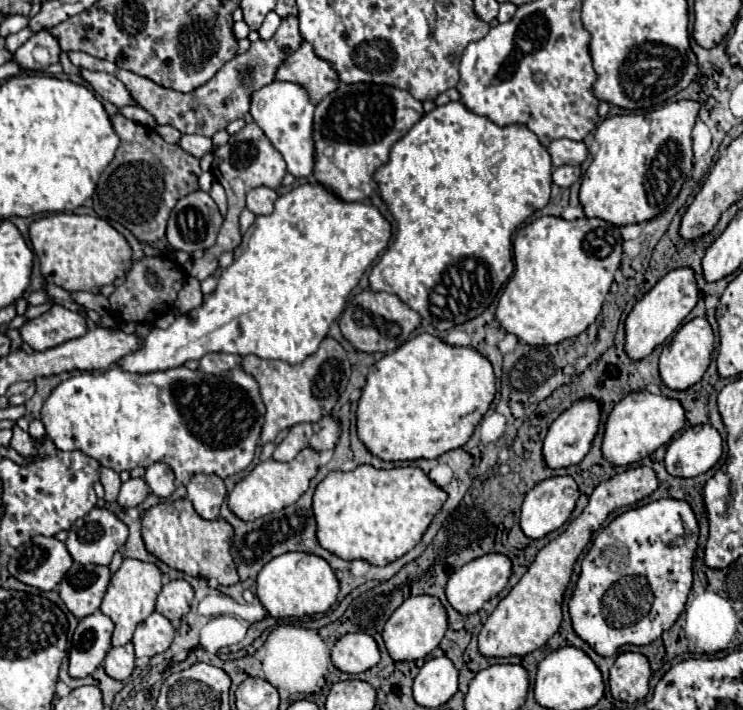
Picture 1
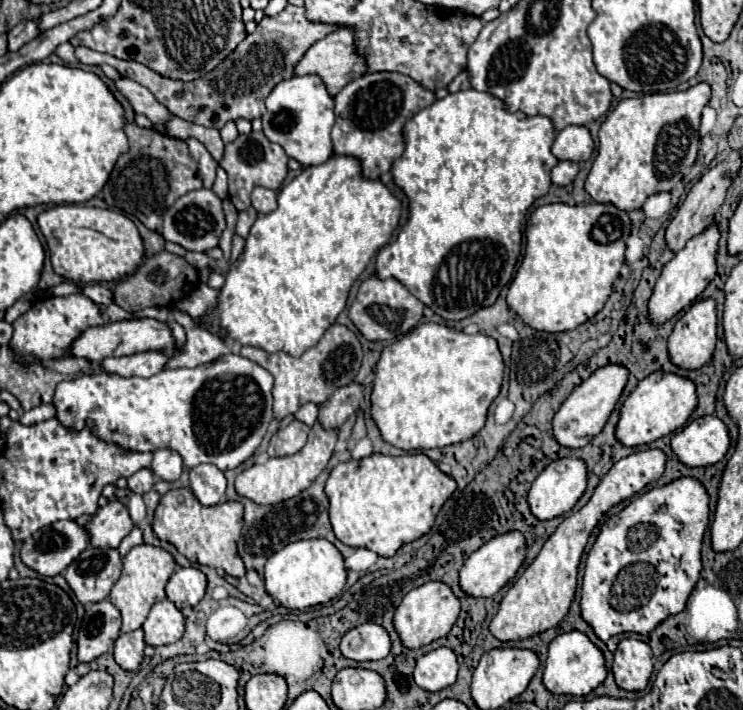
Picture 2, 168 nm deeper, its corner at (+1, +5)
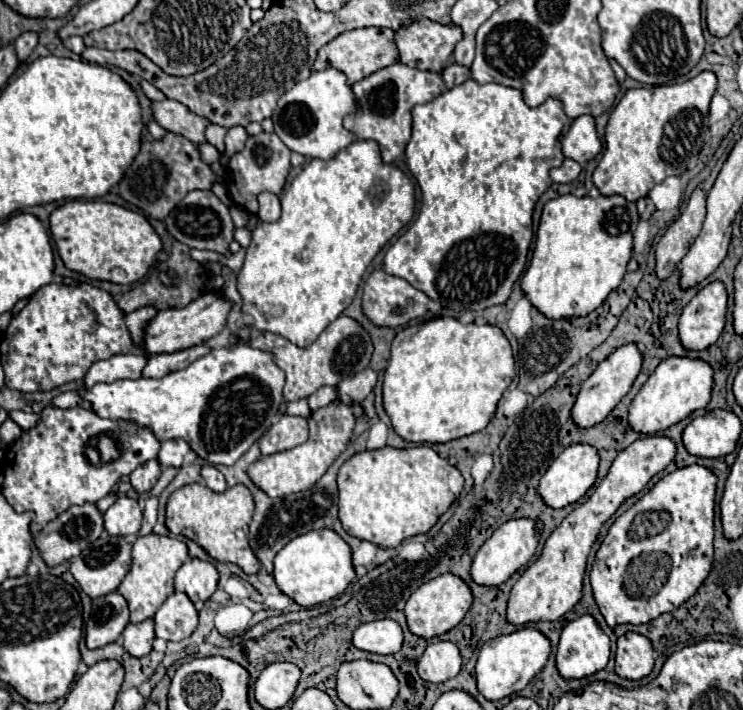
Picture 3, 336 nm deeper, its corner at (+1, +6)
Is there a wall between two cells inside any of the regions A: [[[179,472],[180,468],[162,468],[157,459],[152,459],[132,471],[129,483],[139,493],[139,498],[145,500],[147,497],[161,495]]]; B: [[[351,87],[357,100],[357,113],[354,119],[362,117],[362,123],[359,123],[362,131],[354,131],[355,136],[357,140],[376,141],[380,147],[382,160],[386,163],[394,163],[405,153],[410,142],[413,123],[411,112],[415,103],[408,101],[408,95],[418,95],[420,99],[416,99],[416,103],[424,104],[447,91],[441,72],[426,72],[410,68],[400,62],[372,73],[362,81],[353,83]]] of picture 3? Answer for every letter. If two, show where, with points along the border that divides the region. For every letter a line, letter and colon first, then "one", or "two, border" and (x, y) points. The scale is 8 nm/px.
A: two, border (163, 468), (152, 488), (139, 494)
B: one

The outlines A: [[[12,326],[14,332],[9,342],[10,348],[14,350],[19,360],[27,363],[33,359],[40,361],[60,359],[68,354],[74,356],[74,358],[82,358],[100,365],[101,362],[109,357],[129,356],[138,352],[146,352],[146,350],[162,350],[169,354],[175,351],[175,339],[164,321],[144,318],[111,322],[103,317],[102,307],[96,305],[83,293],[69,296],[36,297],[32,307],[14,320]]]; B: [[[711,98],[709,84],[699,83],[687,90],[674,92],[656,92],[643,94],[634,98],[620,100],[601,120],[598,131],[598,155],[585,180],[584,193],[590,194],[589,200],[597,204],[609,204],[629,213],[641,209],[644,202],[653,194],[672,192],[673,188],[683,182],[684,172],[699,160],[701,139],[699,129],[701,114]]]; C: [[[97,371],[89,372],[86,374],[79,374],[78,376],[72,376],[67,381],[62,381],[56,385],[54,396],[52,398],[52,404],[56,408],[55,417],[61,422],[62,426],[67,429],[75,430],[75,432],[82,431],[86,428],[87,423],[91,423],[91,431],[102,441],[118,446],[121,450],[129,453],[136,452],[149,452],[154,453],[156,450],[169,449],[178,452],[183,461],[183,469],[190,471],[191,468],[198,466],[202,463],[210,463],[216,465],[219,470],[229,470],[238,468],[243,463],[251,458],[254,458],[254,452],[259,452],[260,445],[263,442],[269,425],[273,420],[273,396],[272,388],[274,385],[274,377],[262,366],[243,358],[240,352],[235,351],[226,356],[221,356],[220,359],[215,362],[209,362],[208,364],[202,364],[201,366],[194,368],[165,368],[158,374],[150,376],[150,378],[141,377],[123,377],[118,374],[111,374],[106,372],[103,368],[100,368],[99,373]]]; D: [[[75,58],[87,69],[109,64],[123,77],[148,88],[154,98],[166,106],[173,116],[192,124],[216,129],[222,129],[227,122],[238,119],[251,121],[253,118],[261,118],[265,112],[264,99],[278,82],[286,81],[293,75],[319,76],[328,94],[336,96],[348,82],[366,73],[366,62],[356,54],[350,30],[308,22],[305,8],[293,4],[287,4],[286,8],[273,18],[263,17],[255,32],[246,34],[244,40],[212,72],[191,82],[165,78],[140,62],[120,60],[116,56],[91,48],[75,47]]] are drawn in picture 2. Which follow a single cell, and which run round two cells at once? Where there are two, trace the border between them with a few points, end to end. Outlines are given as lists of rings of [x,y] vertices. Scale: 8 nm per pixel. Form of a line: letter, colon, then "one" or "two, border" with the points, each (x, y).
A: two, border (106, 320), (102, 324), (88, 327), (69, 346), (67, 353)
B: one
C: one
D: two, border (337, 28), (318, 39), (301, 56), (293, 66), (293, 74)

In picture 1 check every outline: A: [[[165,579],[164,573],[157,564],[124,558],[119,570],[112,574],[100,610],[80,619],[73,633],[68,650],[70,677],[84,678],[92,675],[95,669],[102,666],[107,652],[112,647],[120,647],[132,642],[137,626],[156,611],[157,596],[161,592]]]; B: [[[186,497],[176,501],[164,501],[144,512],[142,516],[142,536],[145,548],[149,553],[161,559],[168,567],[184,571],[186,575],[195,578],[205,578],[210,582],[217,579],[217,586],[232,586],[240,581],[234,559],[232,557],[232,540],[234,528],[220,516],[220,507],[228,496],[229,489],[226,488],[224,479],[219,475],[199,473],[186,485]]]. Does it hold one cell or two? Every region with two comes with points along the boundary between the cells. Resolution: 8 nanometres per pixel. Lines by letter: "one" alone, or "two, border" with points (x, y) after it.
A: two, border (99, 610), (114, 624), (111, 635), (112, 646)
B: two, border (185, 497), (204, 518), (212, 519), (218, 517)

